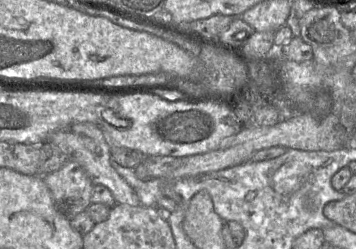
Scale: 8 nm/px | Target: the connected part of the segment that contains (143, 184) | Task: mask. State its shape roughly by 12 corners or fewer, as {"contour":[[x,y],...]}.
{"contour":[[111,166],[133,188],[141,206],[157,208],[166,179],[141,181],[133,168]]}

